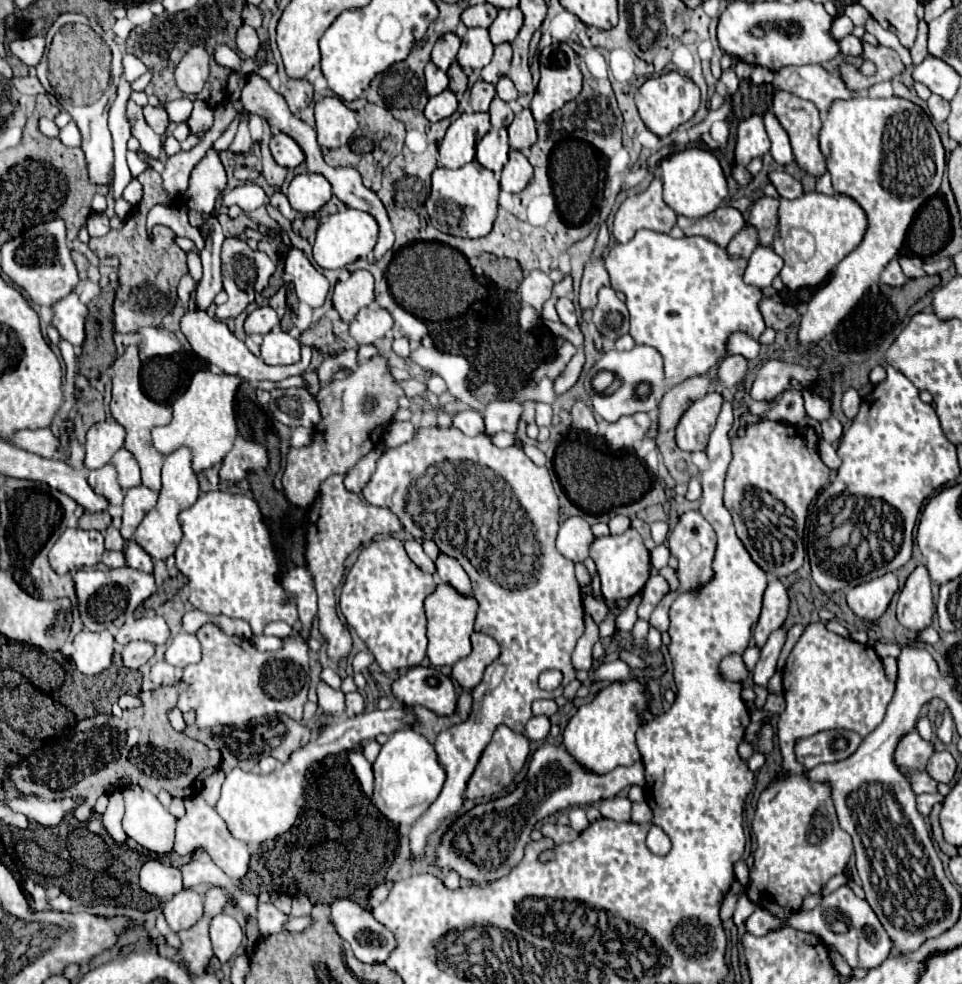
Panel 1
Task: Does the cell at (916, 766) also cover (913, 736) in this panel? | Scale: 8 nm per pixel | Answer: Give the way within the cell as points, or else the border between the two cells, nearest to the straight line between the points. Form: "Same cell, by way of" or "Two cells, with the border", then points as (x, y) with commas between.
Same cell, by way of (910, 751)

